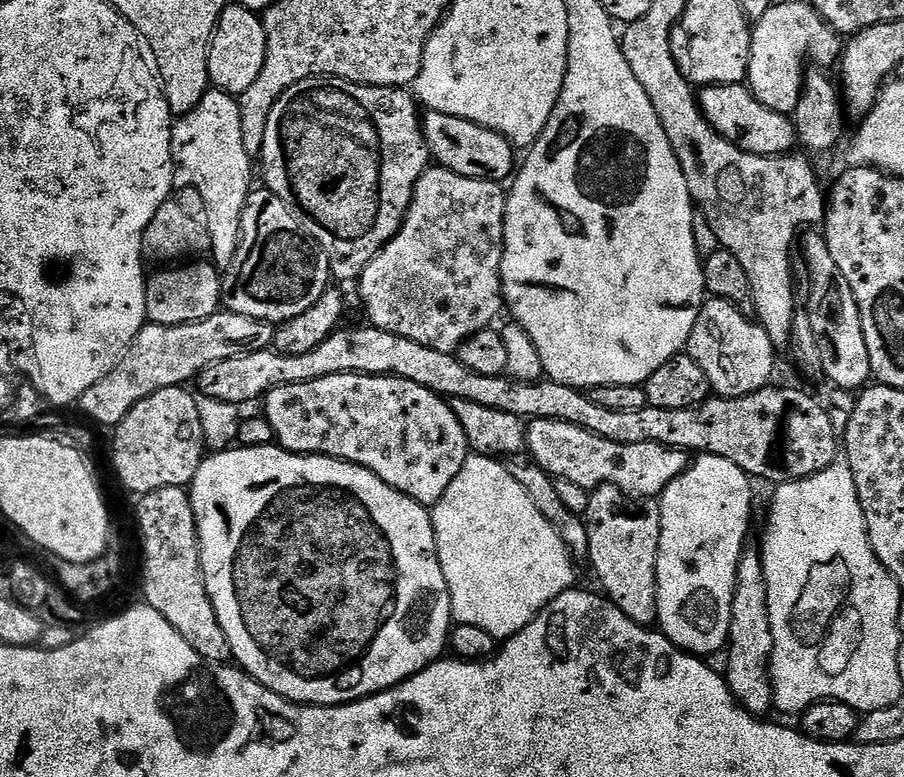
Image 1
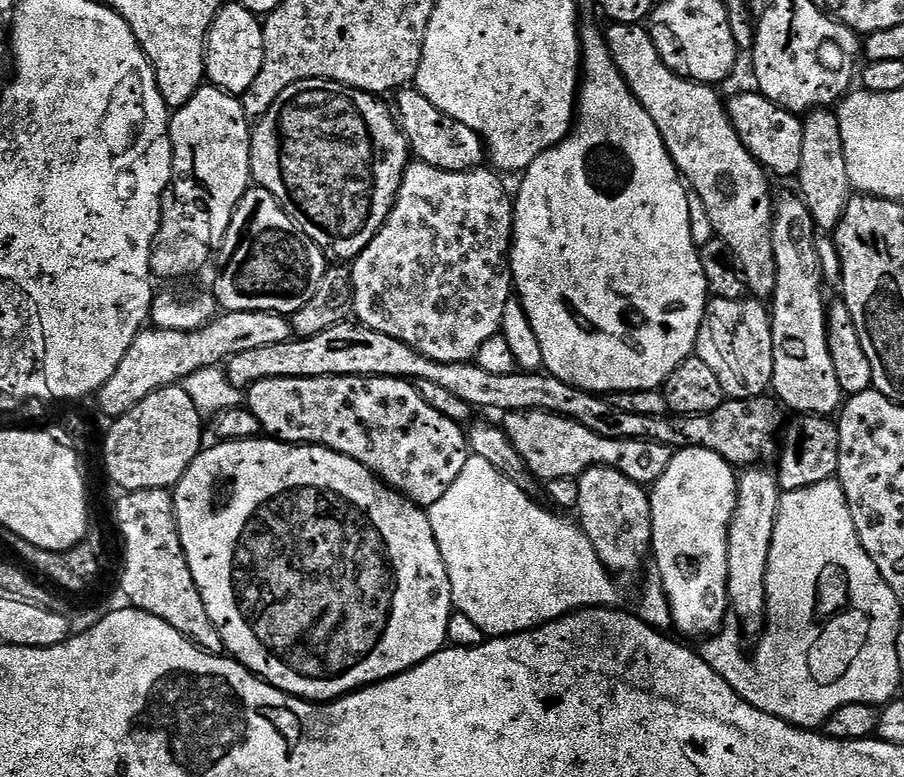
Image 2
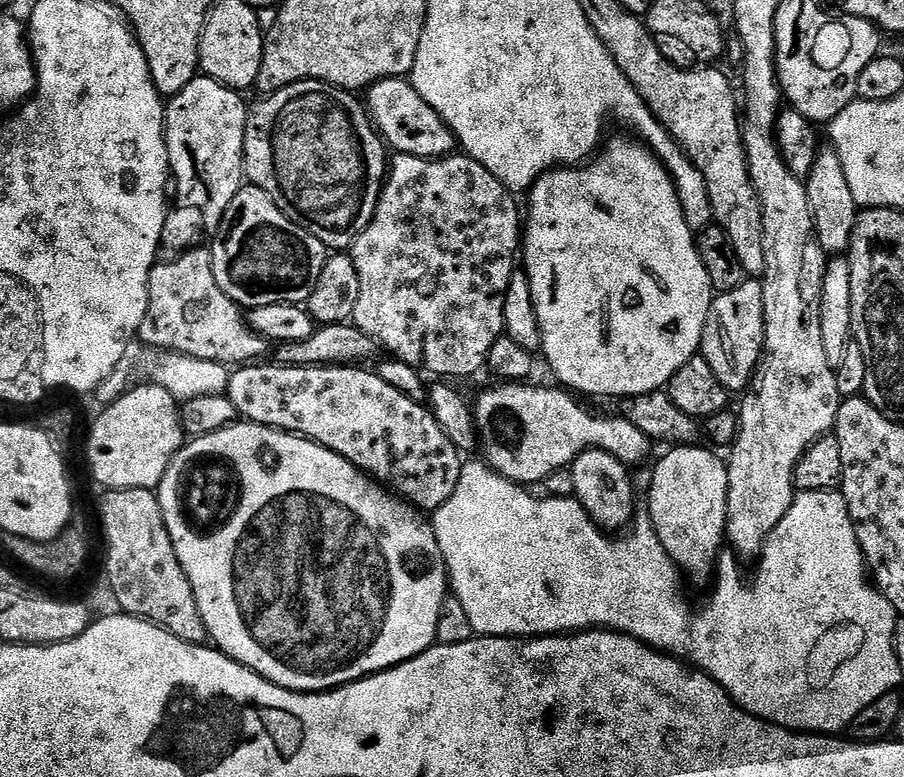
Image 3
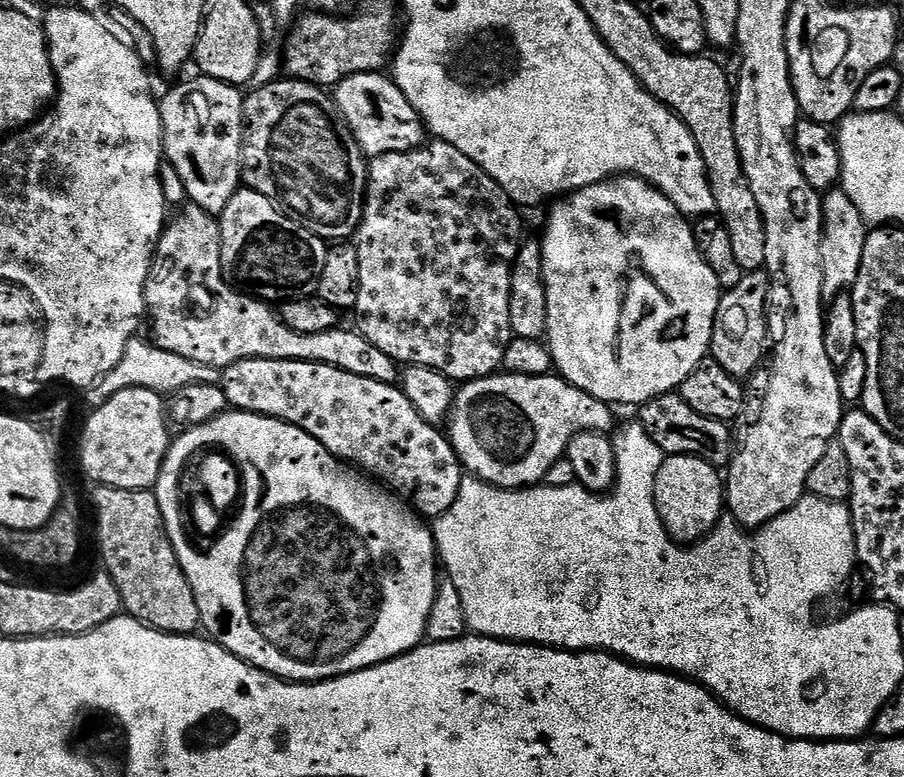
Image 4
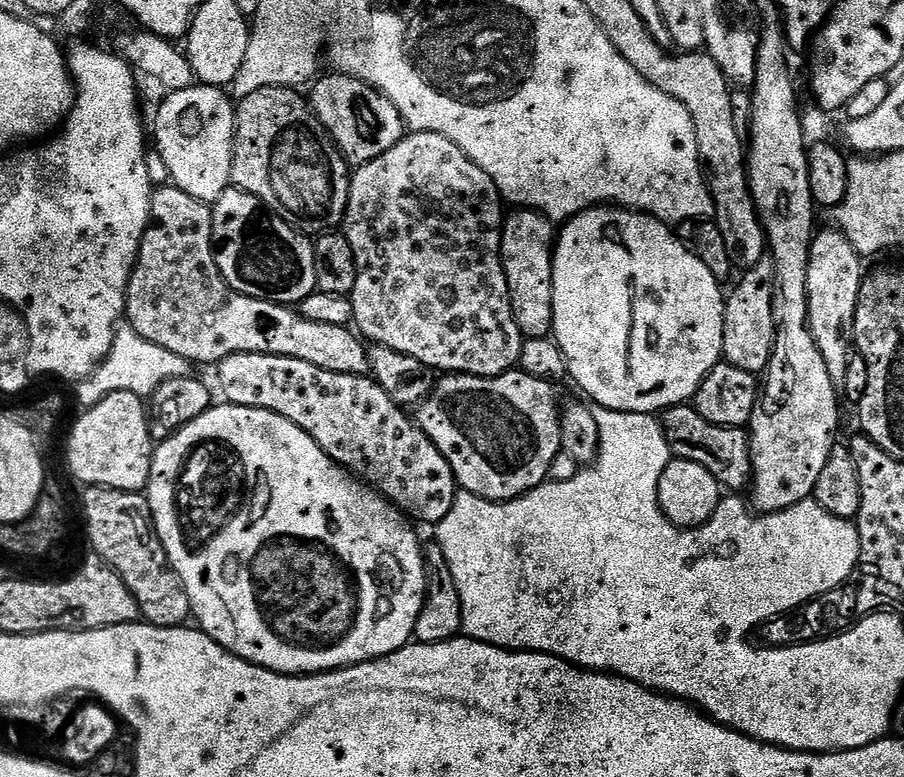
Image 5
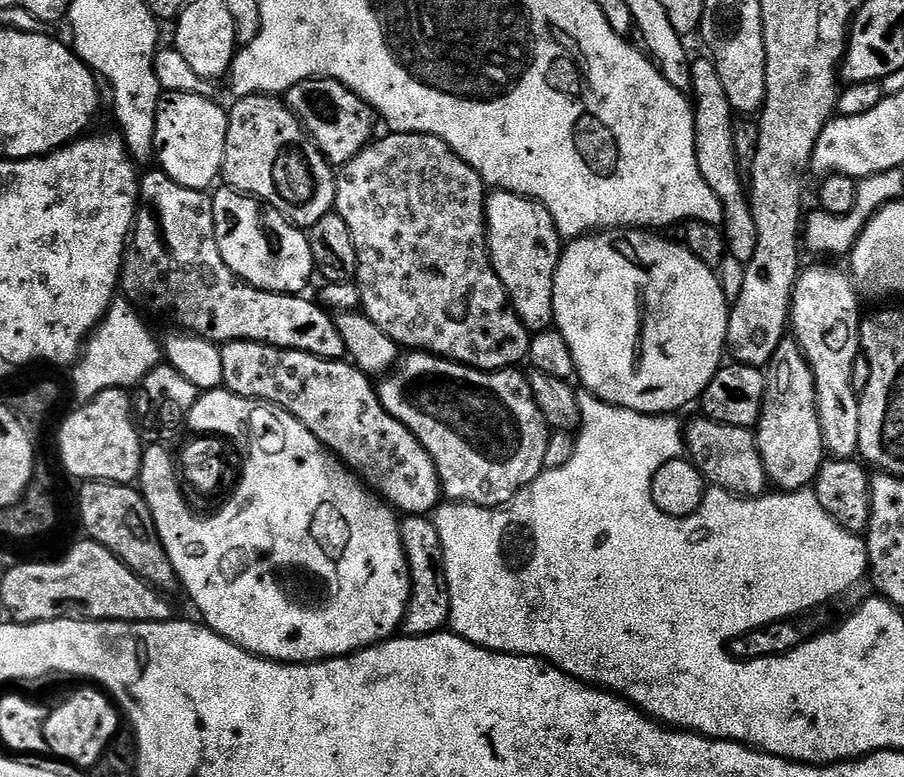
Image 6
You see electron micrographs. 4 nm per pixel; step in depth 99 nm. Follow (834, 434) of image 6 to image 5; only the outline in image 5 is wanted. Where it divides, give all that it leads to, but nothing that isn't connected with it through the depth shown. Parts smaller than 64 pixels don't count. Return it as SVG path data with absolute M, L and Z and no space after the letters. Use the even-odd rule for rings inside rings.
M835 226L822 228L813 235L808 255L806 274L808 329L826 362L826 370L830 370L830 378L840 386L846 378L850 337L853 335L852 323L856 317L860 284L866 272L865 269L860 269L862 258L856 253L845 233Z

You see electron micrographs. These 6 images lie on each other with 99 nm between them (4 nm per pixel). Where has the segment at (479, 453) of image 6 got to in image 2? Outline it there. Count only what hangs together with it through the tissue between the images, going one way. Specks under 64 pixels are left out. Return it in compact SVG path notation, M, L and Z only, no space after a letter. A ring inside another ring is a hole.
M510 412L503 417L503 420L502 427L504 433L508 435L508 441L526 462L529 473L541 482L557 480L563 476L578 478L587 468L613 468L626 474L626 478L630 478L634 482L651 486L668 469L674 455L673 449L668 445L656 444L652 440L602 438L602 434L594 434L594 430L586 430L586 426L565 416L556 416L552 412Z

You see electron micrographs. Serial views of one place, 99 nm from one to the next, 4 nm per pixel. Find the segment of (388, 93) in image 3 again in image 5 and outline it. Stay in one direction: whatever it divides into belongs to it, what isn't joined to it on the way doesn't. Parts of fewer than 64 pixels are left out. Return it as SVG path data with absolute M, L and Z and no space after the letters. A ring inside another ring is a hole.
M347 74L332 75L336 76L321 75L310 95L312 110L324 123L325 133L336 143L349 165L359 166L378 158L378 154L386 154L386 150L406 134L405 122L394 102L358 78Z

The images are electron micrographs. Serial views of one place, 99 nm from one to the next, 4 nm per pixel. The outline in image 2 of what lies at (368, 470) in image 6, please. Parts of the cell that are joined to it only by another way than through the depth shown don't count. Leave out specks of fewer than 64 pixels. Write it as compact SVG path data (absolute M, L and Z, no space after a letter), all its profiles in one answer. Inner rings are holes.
M319 376L318 378L294 378L290 382L251 384L246 390L246 406L256 415L261 429L271 439L280 440L283 444L318 444L321 448L329 448L338 454L354 458L354 462L366 466L389 488L395 488L401 496L407 496L412 503L420 505L425 510L432 508L434 502L438 502L438 498L442 498L442 494L446 494L450 486L454 486L454 481L458 478L458 474L462 474L462 466L466 466L470 455L465 429L457 421L446 418L446 414L434 410L434 406L430 406L430 402L422 398L419 387L415 383L395 376Z

